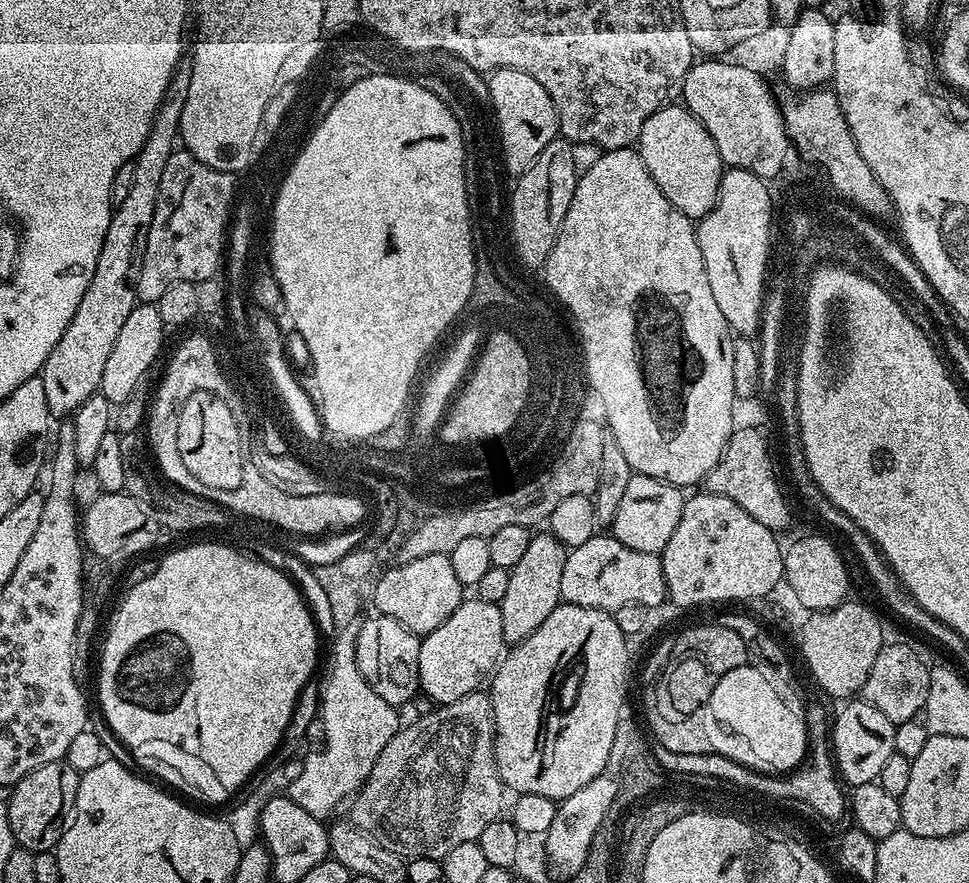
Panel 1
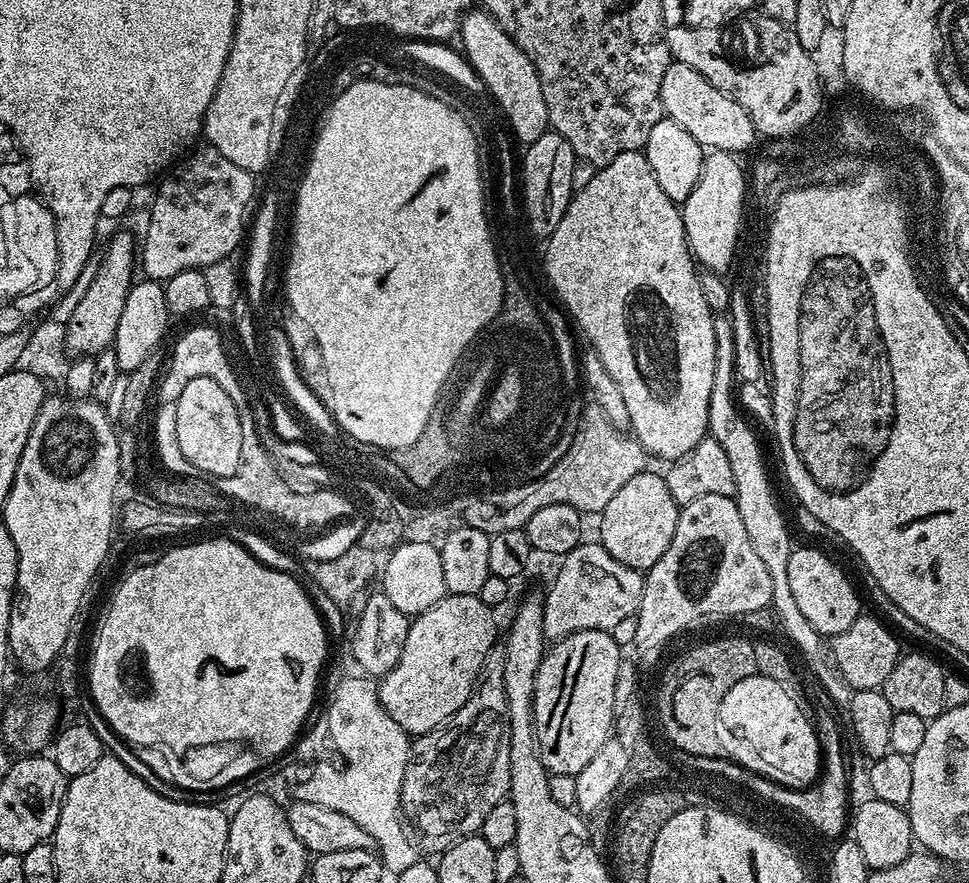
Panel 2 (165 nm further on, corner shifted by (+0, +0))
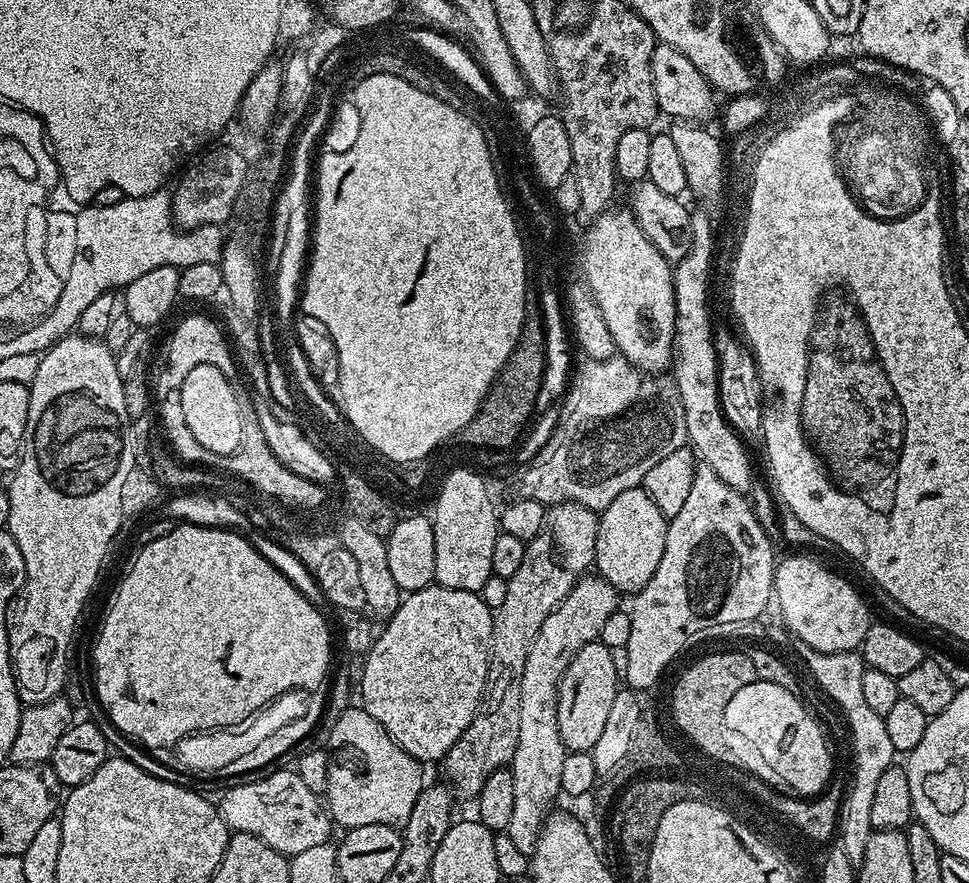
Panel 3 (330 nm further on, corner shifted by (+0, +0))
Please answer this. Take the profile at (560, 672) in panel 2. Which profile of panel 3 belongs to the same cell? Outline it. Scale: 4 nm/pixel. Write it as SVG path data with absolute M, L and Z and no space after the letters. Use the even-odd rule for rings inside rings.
M599 642L582 646L562 678L558 690L558 734L562 734L562 742L568 752L591 752L605 729L618 689L611 652L611 648Z

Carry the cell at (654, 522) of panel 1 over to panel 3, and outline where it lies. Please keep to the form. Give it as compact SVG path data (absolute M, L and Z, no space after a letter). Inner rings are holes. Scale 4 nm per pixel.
M643 487L622 490L610 506L606 506L598 516L596 535L595 571L603 580L610 582L617 593L635 594L654 578L658 562L662 562L662 550L666 550L666 530L668 520L654 506L654 498L644 492Z

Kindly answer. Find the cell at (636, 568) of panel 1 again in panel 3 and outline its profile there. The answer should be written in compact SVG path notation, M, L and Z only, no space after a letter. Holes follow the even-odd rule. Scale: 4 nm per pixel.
M585 574L562 598L562 602L542 622L538 638L528 647L526 670L522 670L522 707L518 726L518 746L510 771L514 778L514 811L507 826L508 837L518 845L518 850L531 854L536 849L538 834L544 817L553 811L556 796L561 795L562 762L566 749L562 734L558 734L558 690L570 662L582 646L595 644L600 639L602 625L610 614L618 611L618 593L610 582L598 574Z

